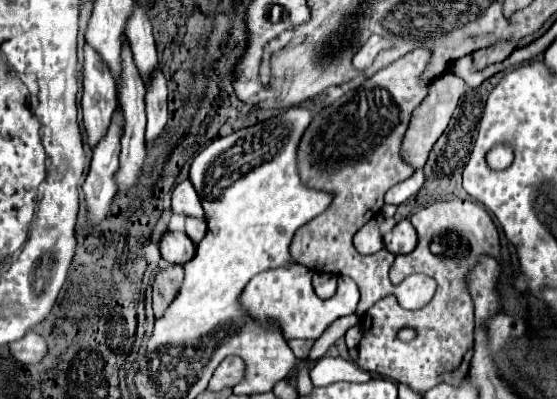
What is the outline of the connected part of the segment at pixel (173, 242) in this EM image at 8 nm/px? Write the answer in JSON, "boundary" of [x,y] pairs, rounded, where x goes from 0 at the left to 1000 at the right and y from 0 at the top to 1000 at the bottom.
{"boundary":[[[296,584],[289,594],[289,644],[300,659],[332,664],[350,644],[350,609],[332,584]]]}

